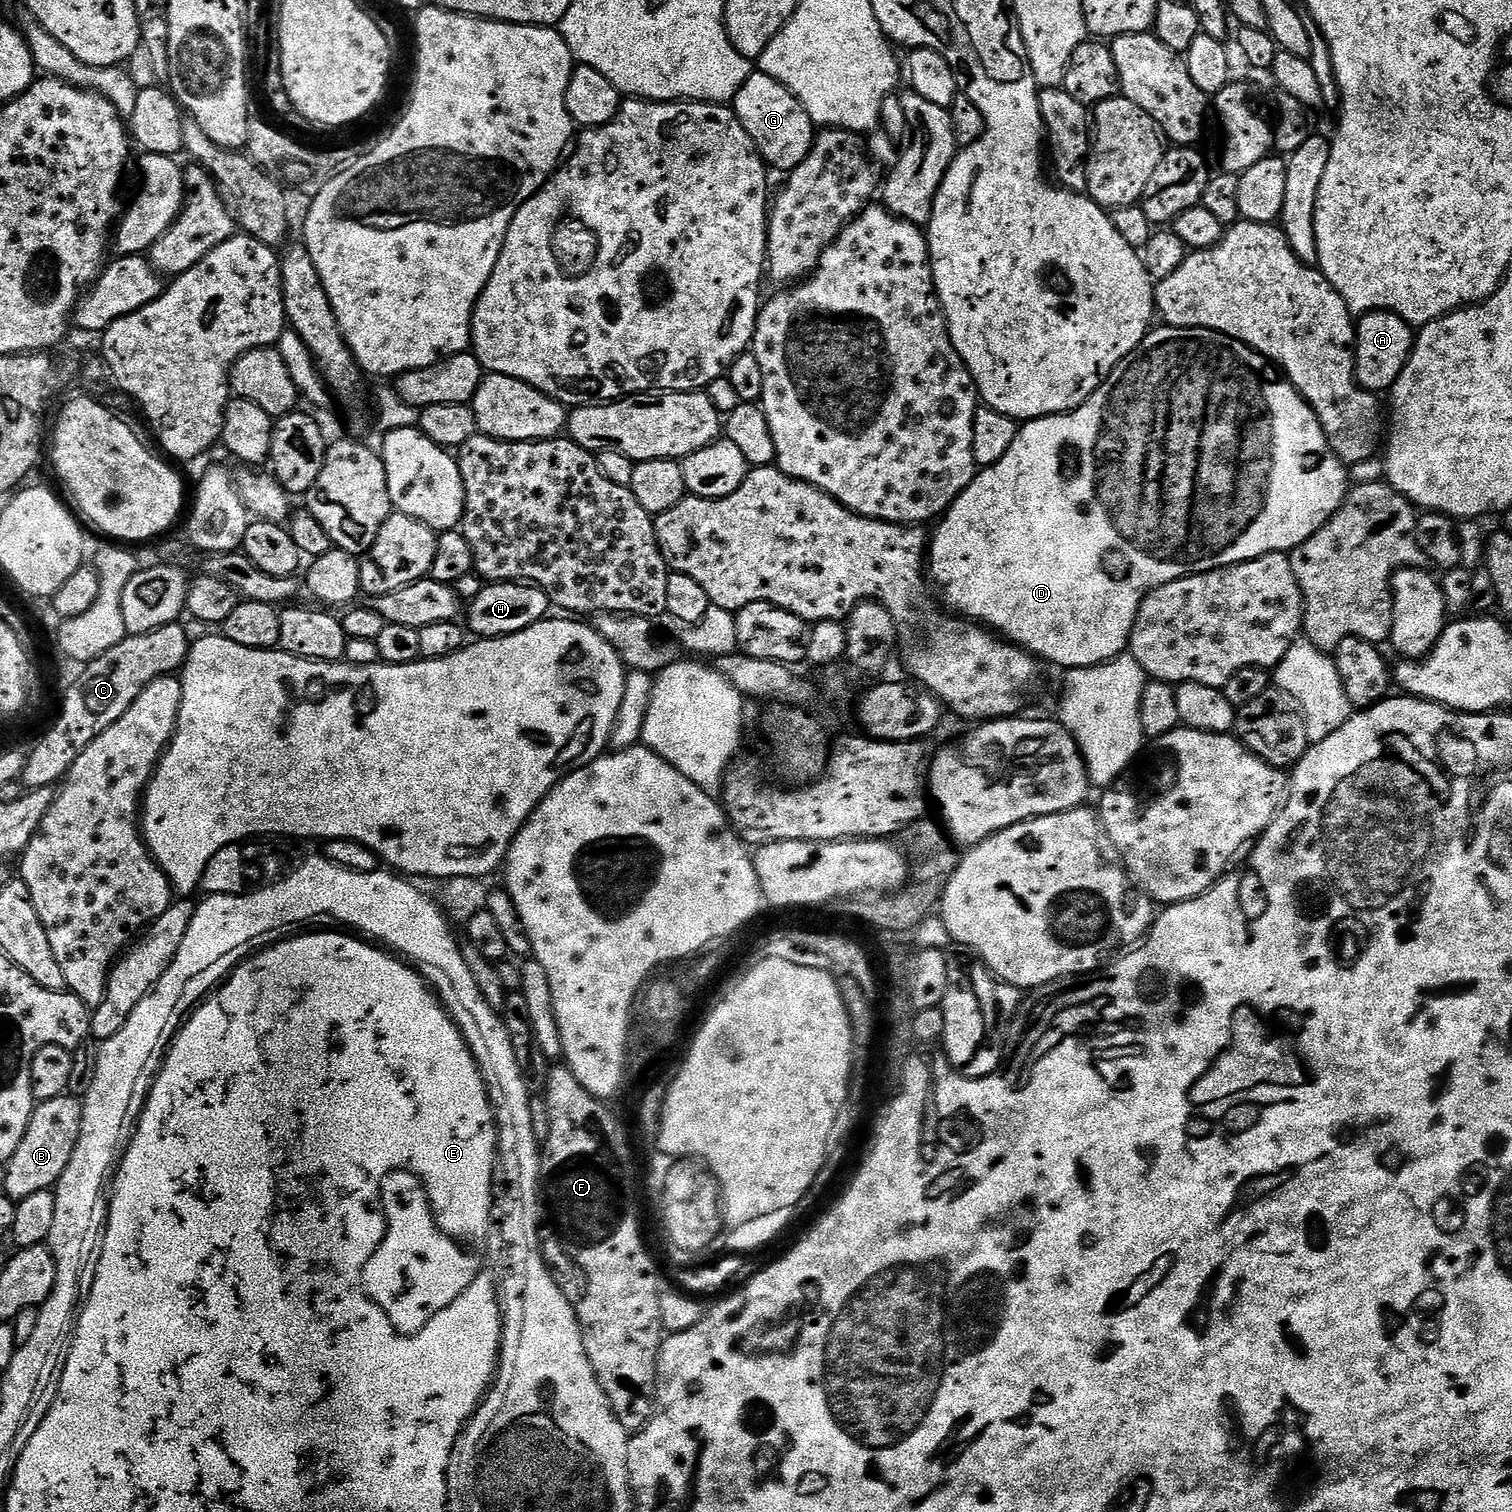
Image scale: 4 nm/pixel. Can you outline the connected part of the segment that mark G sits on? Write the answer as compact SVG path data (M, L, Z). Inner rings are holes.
M759 70L753 72L736 91L732 109L767 165L791 170L807 154L813 137L809 118L797 99L776 79Z

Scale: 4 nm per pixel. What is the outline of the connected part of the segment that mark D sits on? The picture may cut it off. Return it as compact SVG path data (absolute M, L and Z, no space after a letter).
M1153 327L1134 351L1129 352L1117 364L1112 365L1107 375L1101 379L1100 385L1092 391L1092 397L1086 403L1075 408L1073 412L1061 412L1059 416L1040 416L1037 420L1027 421L1017 431L1010 450L1006 450L1006 454L1002 454L1002 458L998 462L994 462L989 468L980 468L973 475L970 483L956 495L954 503L951 504L947 512L939 517L938 523L935 525L935 527L937 526L936 533L933 536L931 533L930 543L926 548L926 572L931 583L933 585L936 583L940 587L940 596L944 599L945 606L943 605L943 607L945 609L999 634L1008 643L1017 644L1019 648L1023 648L1025 652L1031 652L1041 661L1049 660L1050 663L1057 664L1060 670L1093 668L1096 664L1104 664L1108 660L1113 660L1115 656L1121 655L1127 649L1128 633L1132 630L1132 623L1136 620L1136 611L1140 608L1140 601L1143 600L1145 592L1151 592L1152 589L1162 586L1166 582L1180 580L1183 576L1195 576L1197 572L1212 572L1216 568L1228 568L1232 564L1240 564L1243 560L1253 560L1271 552L1291 553L1293 548L1297 548L1303 540L1319 530L1321 525L1328 520L1328 517L1340 508L1340 503L1348 494L1350 481L1346 466L1330 450L1328 440L1325 438L1324 431L1316 415L1312 412L1312 408L1301 399L1300 392L1294 385L1287 378L1282 378L1281 373L1271 360L1266 359L1261 352L1255 352L1250 346L1246 346L1226 334L1218 334L1214 330L1159 327Z

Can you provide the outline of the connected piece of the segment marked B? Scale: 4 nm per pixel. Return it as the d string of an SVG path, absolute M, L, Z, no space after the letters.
M71 1094L39 1101L33 1107L26 1130L12 1157L6 1161L5 1168L8 1169L4 1172L3 1195L18 1202L22 1198L30 1198L30 1194L47 1192L57 1184L69 1162L75 1137L79 1132L81 1107L77 1097L75 1100Z

